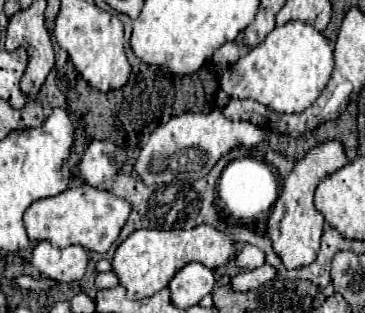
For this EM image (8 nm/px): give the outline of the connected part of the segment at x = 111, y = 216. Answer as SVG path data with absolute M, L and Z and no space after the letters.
M88 184L70 186L58 196L50 196L44 200L34 202L26 214L26 232L32 242L48 240L58 248L66 246L82 246L94 252L108 252L112 244L118 240L122 228L128 222L128 214L132 212L130 202L124 202L122 198L116 198L108 190L100 190Z

